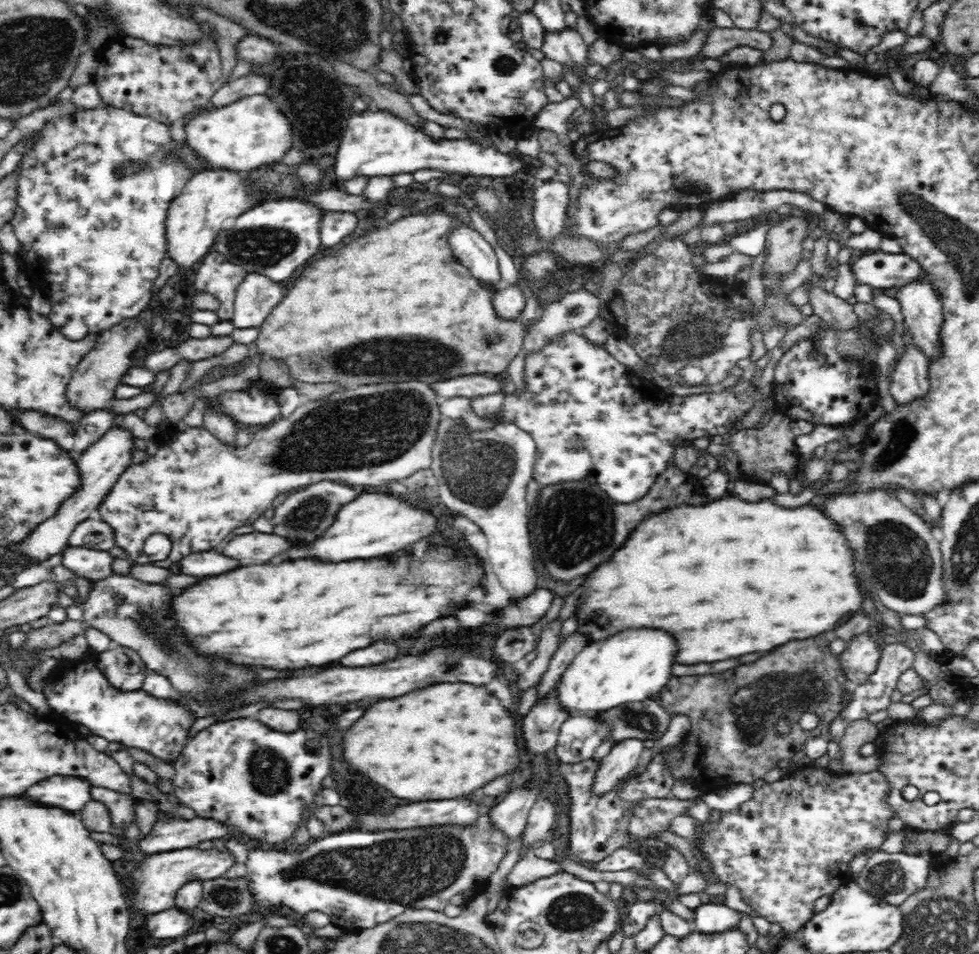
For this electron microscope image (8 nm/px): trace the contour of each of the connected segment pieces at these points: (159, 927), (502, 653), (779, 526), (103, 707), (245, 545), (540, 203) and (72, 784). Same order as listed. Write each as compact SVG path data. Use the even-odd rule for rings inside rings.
M171 908L148 915L145 926L156 938L180 938L192 930L194 917L180 909Z
M529 627L508 628L498 635L500 638L494 642L494 661L516 663L526 654L537 650L539 636Z
M738 497L726 498L718 502L712 502L708 506L679 505L673 509L667 509L658 516L643 518L642 524L636 525L636 530L628 538L628 542L612 556L608 564L598 566L588 578L588 592L584 592L580 606L578 606L578 630L583 636L593 641L600 641L614 636L626 628L658 628L666 630L672 636L676 636L680 652L676 656L678 664L698 664L698 662L718 662L728 658L738 658L750 652L768 652L774 650L790 640L804 640L810 636L824 634L828 630L834 630L840 626L842 620L850 618L858 610L862 610L862 592L858 586L858 578L854 576L854 554L848 546L846 536L834 524L828 520L820 510L814 506L798 506L798 508L782 508L776 506L774 499L764 499L762 502L746 502L738 500Z
M90 654L72 660L61 659L59 667L53 672L54 683L50 688L40 691L44 695L48 709L58 714L59 719L68 719L78 725L86 726L92 735L101 736L108 742L120 743L127 750L130 748L143 750L172 766L189 743L190 728L196 721L196 716L190 714L186 708L178 708L178 704L174 704L172 700L154 698L144 690L124 692L116 688L110 679L104 676L104 672L96 667L96 663L96 658Z
M254 532L254 534L236 536L234 540L230 540L228 546L224 548L224 554L240 560L242 566L250 566L250 564L264 564L276 554L286 552L288 548L290 544L280 536Z
M557 178L534 186L533 226L542 240L554 240L565 228L569 186Z
M52 776L41 780L40 784L30 785L26 796L42 806L58 806L67 811L80 812L80 808L93 799L91 788L91 784L83 778Z

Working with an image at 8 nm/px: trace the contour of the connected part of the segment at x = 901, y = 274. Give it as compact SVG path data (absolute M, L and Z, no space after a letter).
M904 252L860 256L851 268L859 283L887 293L924 276L925 273L920 263Z

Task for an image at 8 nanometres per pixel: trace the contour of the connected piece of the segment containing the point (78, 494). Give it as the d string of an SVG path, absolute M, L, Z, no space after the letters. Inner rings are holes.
M114 426L107 430L98 442L91 444L75 460L75 466L78 467L80 474L79 488L75 490L75 493L59 505L58 512L53 517L37 525L19 545L4 546L2 551L12 550L24 556L30 556L36 562L43 562L50 559L50 556L58 554L60 550L69 547L68 542L76 525L88 519L90 512L94 510L98 512L103 498L118 482L119 476L132 464L132 453L138 450L133 438L134 436L126 427Z

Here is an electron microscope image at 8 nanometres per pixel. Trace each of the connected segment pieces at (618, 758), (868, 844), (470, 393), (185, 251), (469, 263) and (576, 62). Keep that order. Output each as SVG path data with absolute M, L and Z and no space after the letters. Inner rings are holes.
M628 739L617 745L614 744L609 755L598 764L598 770L590 788L594 796L603 797L616 788L636 768L642 750L644 746L638 739Z
M800 765L788 772L782 780L778 782L765 783L763 787L750 791L750 796L746 802L743 802L738 808L731 812L722 812L718 822L710 822L702 824L701 829L696 833L693 850L697 855L698 862L700 862L702 871L705 874L712 872L714 878L719 882L734 885L737 887L741 899L752 910L751 916L761 916L765 918L770 924L778 923L782 932L783 938L794 937L797 932L802 930L803 925L807 923L814 916L814 903L818 898L826 896L826 894L833 895L842 885L854 881L852 871L850 871L850 863L859 855L867 855L867 858L873 856L881 850L882 843L892 833L890 831L889 822L893 817L898 817L898 813L892 811L887 804L886 796L888 794L887 776L883 772L878 772L878 769L872 772L858 772L858 774L848 774L845 772L832 772L827 768L820 768L819 766L803 766Z
M462 375L450 380L430 384L435 389L437 400L442 403L454 397L475 399L502 392L503 384L488 375Z
M210 167L194 172L182 194L170 204L165 220L166 257L177 265L177 274L186 272L185 279L190 277L202 259L214 251L217 233L264 196L266 194L260 194L258 190L254 192L252 186L231 169ZM181 270L183 273L179 273Z
M458 227L450 236L450 246L460 258L460 262L470 268L472 276L482 280L482 284L496 288L500 282L498 260L494 248L472 227Z
M570 28L559 33L545 33L542 52L549 60L563 65L575 75L583 76L590 66L588 59L589 46L584 43L582 36Z

